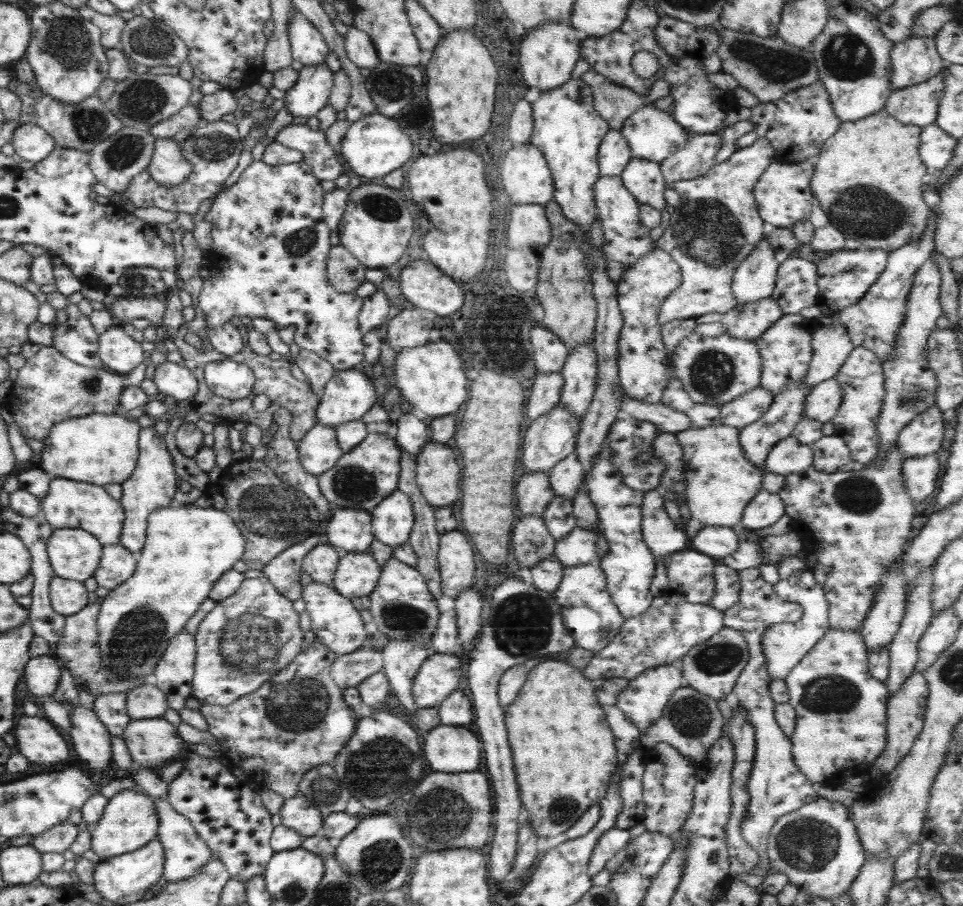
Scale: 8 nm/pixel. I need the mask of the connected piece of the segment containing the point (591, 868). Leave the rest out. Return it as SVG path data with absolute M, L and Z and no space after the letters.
M611 827L607 832L601 834L588 860L587 876L590 879L593 878L618 850L623 850L629 840L630 834L627 829Z

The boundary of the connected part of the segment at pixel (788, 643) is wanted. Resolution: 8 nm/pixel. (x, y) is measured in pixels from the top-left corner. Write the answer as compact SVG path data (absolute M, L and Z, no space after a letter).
M796 555L783 557L776 564L779 579L773 587L773 592L786 602L793 602L802 609L797 622L775 623L765 627L760 636L760 652L764 656L765 666L770 678L784 679L787 673L801 660L802 656L821 638L828 628L829 604L825 599L822 587L815 583L812 570L803 564Z

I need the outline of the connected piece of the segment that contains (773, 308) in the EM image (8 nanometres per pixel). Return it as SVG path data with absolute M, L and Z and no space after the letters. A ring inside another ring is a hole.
M769 296L753 301L739 302L731 310L724 313L705 313L695 318L696 324L702 322L719 322L725 326L725 332L741 340L754 341L761 336L784 312L781 312L777 303Z

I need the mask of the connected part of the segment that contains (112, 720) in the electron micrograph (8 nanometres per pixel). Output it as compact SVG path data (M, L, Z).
M112 692L97 696L93 701L92 711L110 736L122 738L123 729L131 719L125 712L125 699L125 692Z

